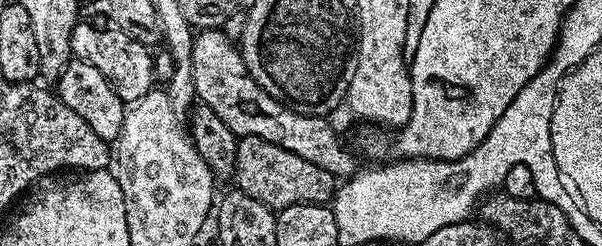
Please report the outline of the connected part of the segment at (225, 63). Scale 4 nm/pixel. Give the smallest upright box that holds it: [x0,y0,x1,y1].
[192,29,355,179]

